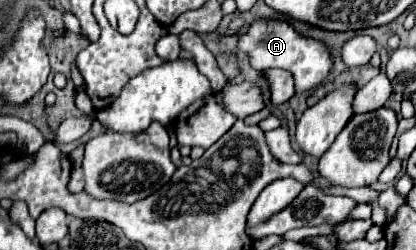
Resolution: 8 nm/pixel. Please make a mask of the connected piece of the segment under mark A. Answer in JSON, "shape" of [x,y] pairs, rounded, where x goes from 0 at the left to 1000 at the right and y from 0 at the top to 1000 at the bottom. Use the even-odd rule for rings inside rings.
{"shape":[[[615,72],[596,104],[596,120],[577,136],[567,184],[577,208],[587,208],[596,224],[606,272],[683,272],[683,280],[702,288],[707,336],[712,336],[712,376],[755,360],[764,336],[774,336],[784,320],[784,304],[803,272],[798,192],[788,176],[779,176],[774,160],[721,136],[688,80]]]}

